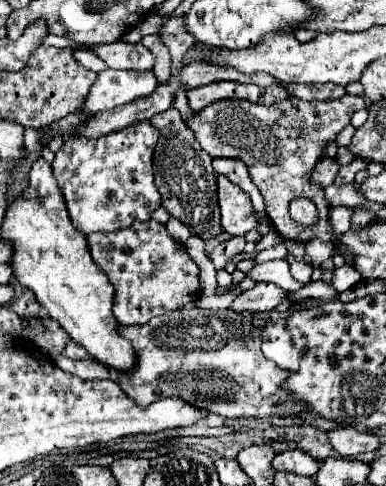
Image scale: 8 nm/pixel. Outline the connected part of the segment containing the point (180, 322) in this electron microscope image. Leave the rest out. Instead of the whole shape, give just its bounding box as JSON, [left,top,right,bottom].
[115,308,304,418]

